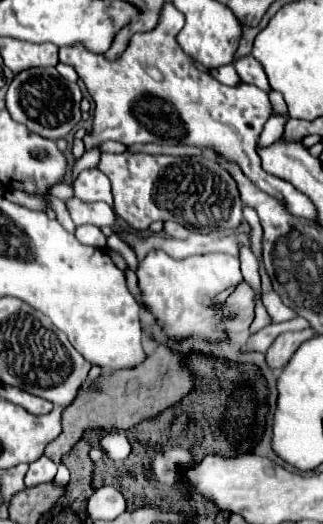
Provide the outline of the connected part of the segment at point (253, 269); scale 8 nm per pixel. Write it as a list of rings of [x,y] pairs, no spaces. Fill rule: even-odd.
[[[241,245],[239,249],[239,259],[241,259],[241,271],[243,271],[243,277],[245,281],[253,288],[257,293],[261,293],[261,277],[259,273],[259,263],[255,259],[255,255],[251,253],[251,249],[247,245]]]

